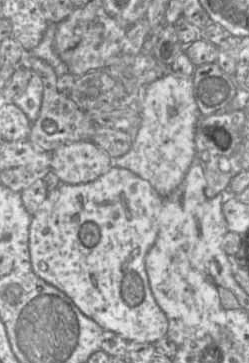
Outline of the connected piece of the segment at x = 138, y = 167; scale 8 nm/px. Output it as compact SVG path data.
M166 73L145 87L141 124L132 147L125 155L111 158L111 167L128 169L149 182L161 197L166 197L184 180L195 158L195 132L201 117L192 77Z

